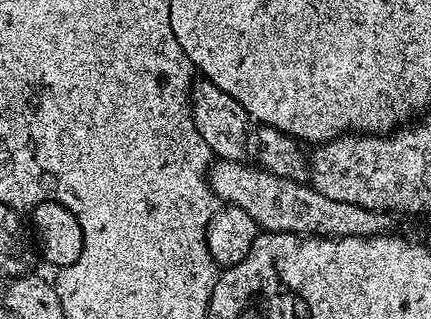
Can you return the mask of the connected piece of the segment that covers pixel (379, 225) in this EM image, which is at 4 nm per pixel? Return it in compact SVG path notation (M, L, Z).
M217 159L209 168L209 187L222 204L243 209L266 232L289 231L292 235L342 239L384 235L390 230L390 216L383 211L363 209L343 201L323 197L312 185L281 179L260 166L248 167L248 162Z

